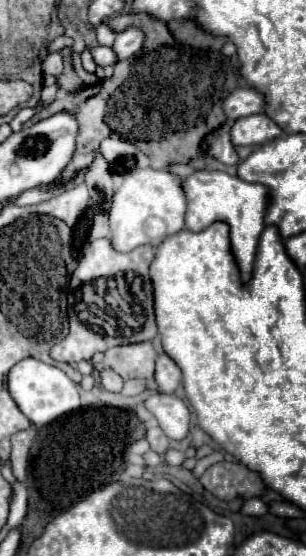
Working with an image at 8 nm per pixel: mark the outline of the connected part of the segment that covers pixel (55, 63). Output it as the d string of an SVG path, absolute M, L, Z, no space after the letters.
M56 51L56 53L50 53L48 57L46 57L46 61L42 63L42 69L44 69L44 73L48 73L48 75L60 75L62 73L62 69L64 69L64 61L62 61L62 55Z

